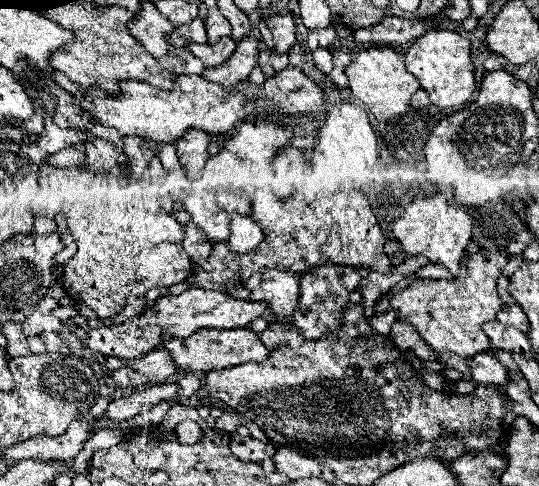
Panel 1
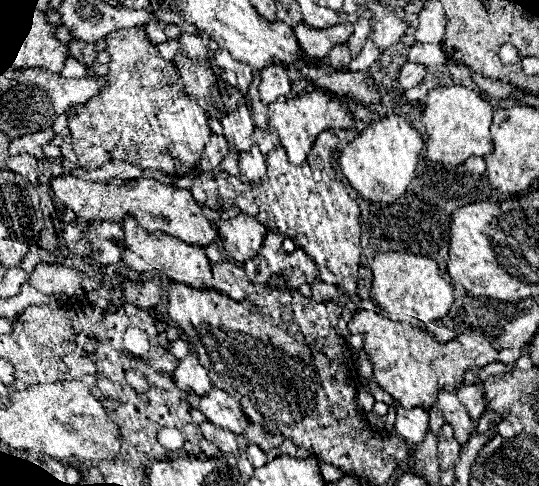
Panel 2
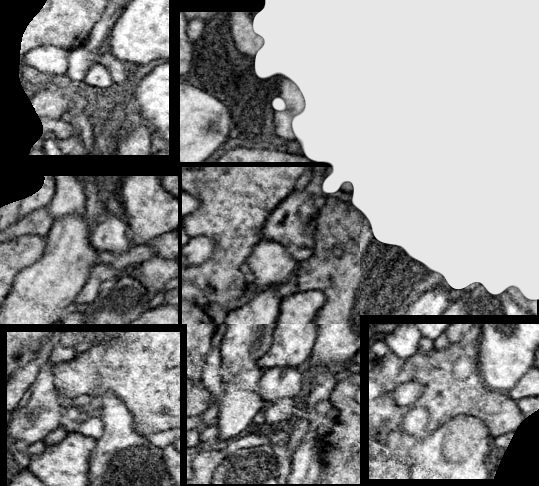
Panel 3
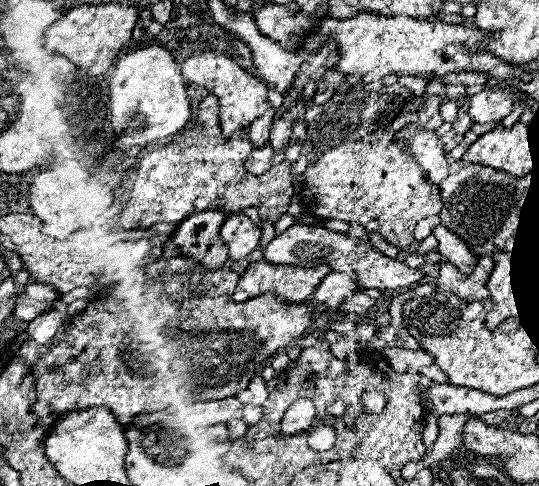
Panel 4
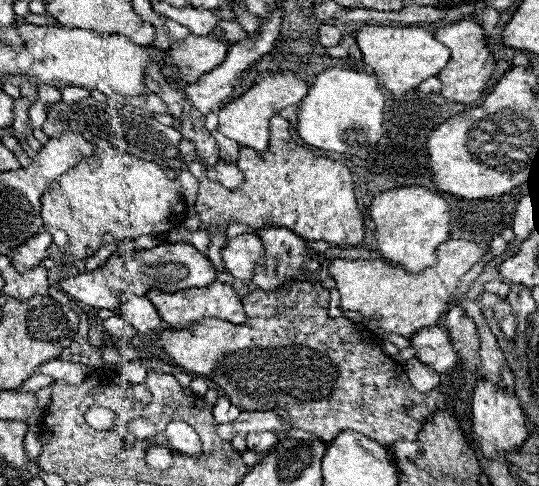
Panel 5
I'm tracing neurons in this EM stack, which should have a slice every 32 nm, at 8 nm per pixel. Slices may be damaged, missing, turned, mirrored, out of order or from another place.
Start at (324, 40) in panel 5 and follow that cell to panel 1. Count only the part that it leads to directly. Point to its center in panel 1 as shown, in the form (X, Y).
(323, 60)

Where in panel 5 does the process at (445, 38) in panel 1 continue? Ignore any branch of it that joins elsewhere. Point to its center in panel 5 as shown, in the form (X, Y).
(462, 81)

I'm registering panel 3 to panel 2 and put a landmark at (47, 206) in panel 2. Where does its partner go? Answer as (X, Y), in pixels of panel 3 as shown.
(250, 440)

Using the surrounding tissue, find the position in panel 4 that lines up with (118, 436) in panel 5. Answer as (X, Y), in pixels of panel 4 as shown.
(358, 418)

